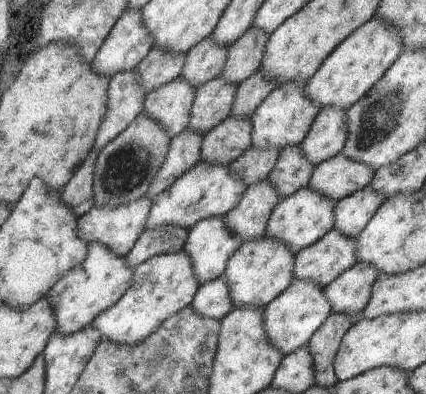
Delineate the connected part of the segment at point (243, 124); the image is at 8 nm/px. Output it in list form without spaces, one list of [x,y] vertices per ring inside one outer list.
[[[234,112],[214,129],[203,135],[201,160],[229,165],[252,145],[253,126],[251,118],[239,117]]]

